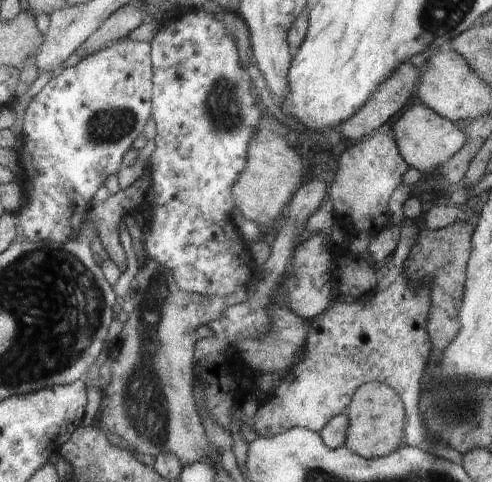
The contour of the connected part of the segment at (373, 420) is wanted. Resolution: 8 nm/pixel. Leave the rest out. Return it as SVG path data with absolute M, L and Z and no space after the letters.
M384 381L360 385L351 398L350 408L346 410L349 425L345 445L365 459L388 456L392 450L396 450L402 442L402 434L405 434L402 401L395 388Z

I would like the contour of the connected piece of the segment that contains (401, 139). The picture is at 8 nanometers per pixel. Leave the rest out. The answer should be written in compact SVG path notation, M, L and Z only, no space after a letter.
M415 101L407 111L404 111L404 114L396 121L394 131L396 133L394 139L402 158L409 166L420 172L431 172L442 167L456 153L464 150L464 146L468 144L468 136L459 124L444 118L443 115L433 111L431 107L418 101Z

